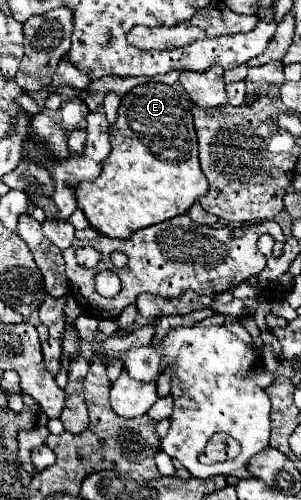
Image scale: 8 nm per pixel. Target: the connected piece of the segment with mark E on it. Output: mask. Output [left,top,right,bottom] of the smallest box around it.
[76,83,208,237]

